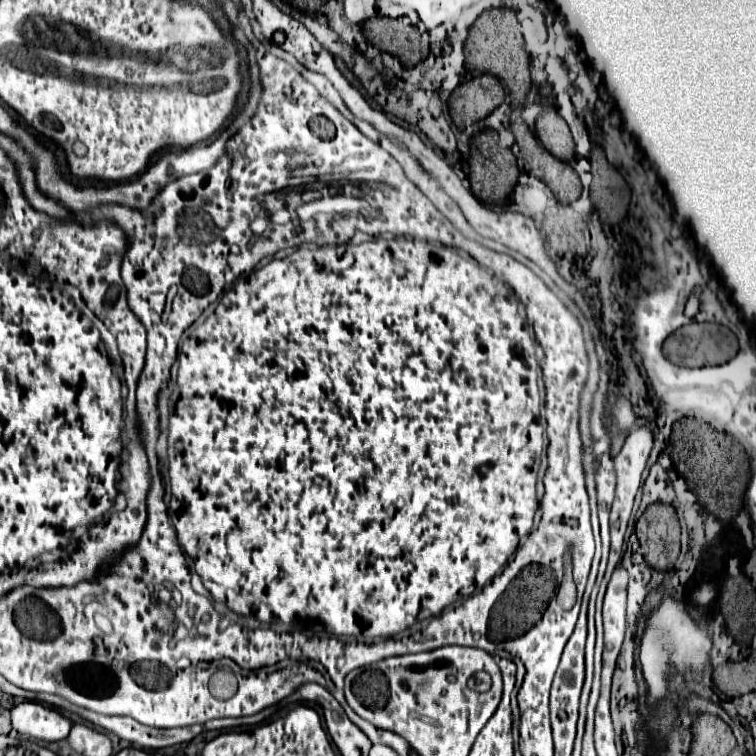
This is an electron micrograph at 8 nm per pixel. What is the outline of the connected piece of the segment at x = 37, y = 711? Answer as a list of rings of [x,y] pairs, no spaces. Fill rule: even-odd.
[[[21,702],[11,710],[13,728],[21,736],[29,736],[43,742],[55,742],[69,736],[73,722],[57,710],[39,702]]]

